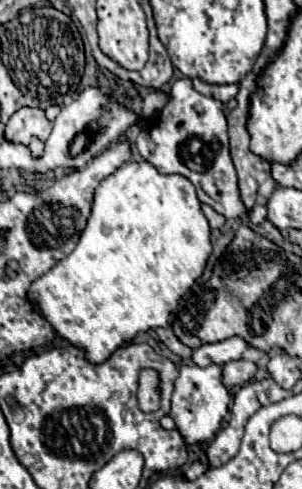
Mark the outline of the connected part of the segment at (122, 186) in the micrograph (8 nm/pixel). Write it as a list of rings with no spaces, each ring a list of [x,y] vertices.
[[[126,162],[124,166],[120,166],[114,174],[110,174],[108,178],[104,178],[100,182],[100,186],[96,188],[94,194],[94,206],[92,206],[92,214],[88,218],[88,224],[74,248],[72,254],[68,254],[64,260],[60,260],[50,272],[46,272],[44,276],[40,276],[38,280],[34,280],[34,284],[30,286],[32,290],[32,298],[30,300],[38,300],[38,308],[44,314],[44,318],[56,328],[58,336],[66,338],[68,342],[72,342],[74,346],[84,348],[86,358],[94,364],[104,362],[118,346],[122,346],[124,342],[132,340],[138,332],[146,332],[150,328],[158,328],[158,326],[168,326],[168,318],[174,312],[174,308],[178,306],[180,298],[184,296],[194,286],[196,280],[202,276],[206,262],[212,254],[212,242],[210,242],[210,226],[206,216],[200,210],[200,200],[196,196],[196,188],[194,184],[190,184],[190,180],[186,180],[184,176],[178,174],[170,174],[170,176],[162,176],[150,162]]]

